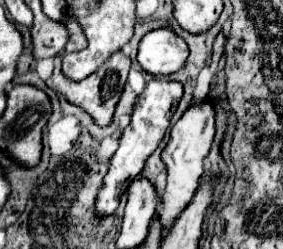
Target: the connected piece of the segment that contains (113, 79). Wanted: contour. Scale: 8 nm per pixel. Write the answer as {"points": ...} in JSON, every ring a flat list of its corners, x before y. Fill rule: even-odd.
{"points":[[119,50,119,52,115,52,111,56,111,60,103,68,99,68,97,72,93,72,91,76,87,76,85,80,79,80,79,82,67,80,67,76,63,76,63,72,61,72,61,58,63,58,63,54,55,56,55,70,53,70,51,78,47,80,47,86,53,88,59,94,65,94,69,98,69,102,73,102,73,104,81,106,83,110,87,110,95,118,95,122,99,126,107,126,111,122,115,104,117,104,117,100,119,100,119,96,123,92,123,86,125,86,125,80,127,80,127,72,131,68,131,58,125,56]]}

